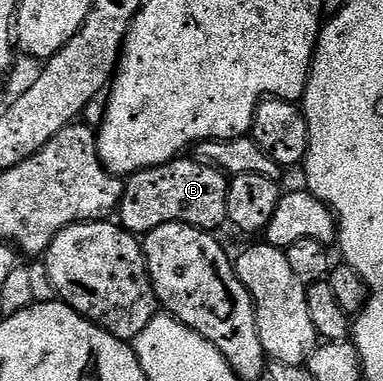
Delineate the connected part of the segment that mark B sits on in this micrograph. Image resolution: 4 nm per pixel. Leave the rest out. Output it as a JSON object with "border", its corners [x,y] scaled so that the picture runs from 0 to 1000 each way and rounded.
{"border":[[[491,407],[473,409],[454,423],[439,423],[413,438],[373,444],[342,457],[324,475],[324,509],[308,551],[311,588],[347,617],[373,617],[423,596],[433,585],[454,585],[457,580],[478,591],[501,591],[512,601],[564,606],[564,598],[574,588],[582,593],[595,575],[595,546],[590,543],[595,480],[598,467],[580,446],[538,438]]]}

